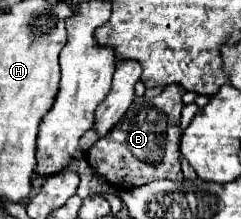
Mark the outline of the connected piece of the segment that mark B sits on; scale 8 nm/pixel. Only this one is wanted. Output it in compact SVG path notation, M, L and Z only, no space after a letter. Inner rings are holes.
M170 84L156 98L136 96L122 124L116 124L88 152L86 160L92 170L114 184L116 190L130 190L154 180L182 182L180 170L180 112L186 90L180 84Z

